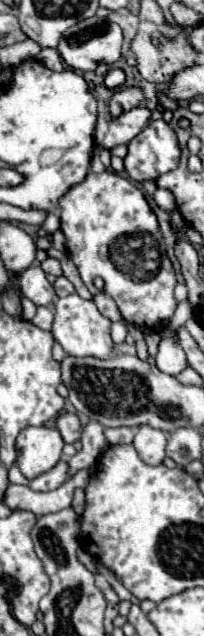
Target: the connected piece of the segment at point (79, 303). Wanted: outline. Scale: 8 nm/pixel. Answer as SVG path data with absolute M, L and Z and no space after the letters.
M67 295L63 299L57 299L51 335L67 355L109 359L113 355L113 341L111 341L109 329L111 329L111 321L99 313L93 301L81 299L79 295Z

